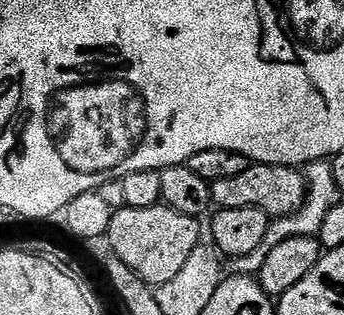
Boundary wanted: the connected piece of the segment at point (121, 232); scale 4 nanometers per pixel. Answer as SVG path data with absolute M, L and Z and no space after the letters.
M159 204L152 208L132 208L114 211L110 222L108 241L110 246L148 285L155 288L168 284L172 276L180 273L180 268L188 261L188 256L200 244L198 238L199 219L189 218L172 207Z

